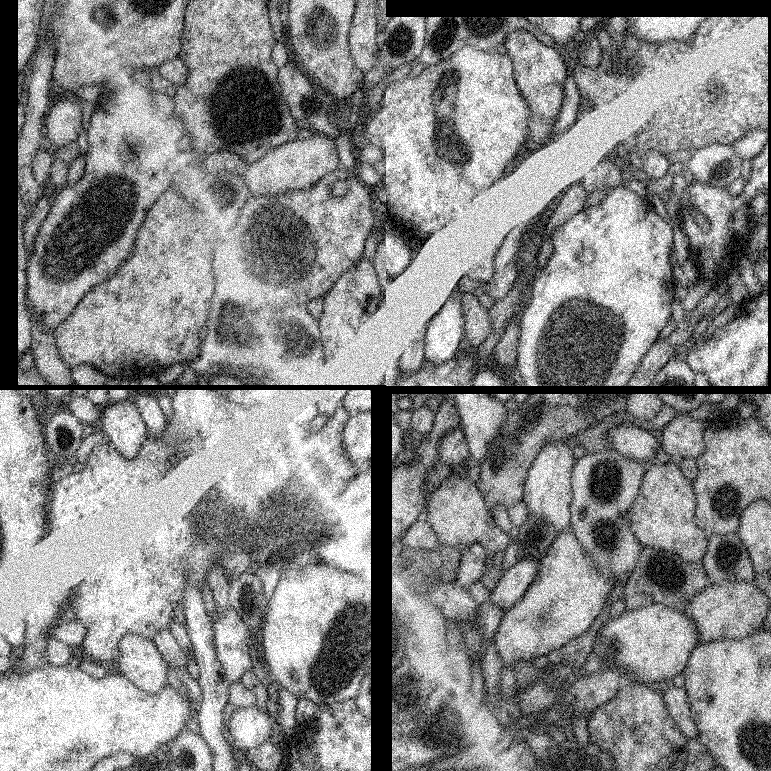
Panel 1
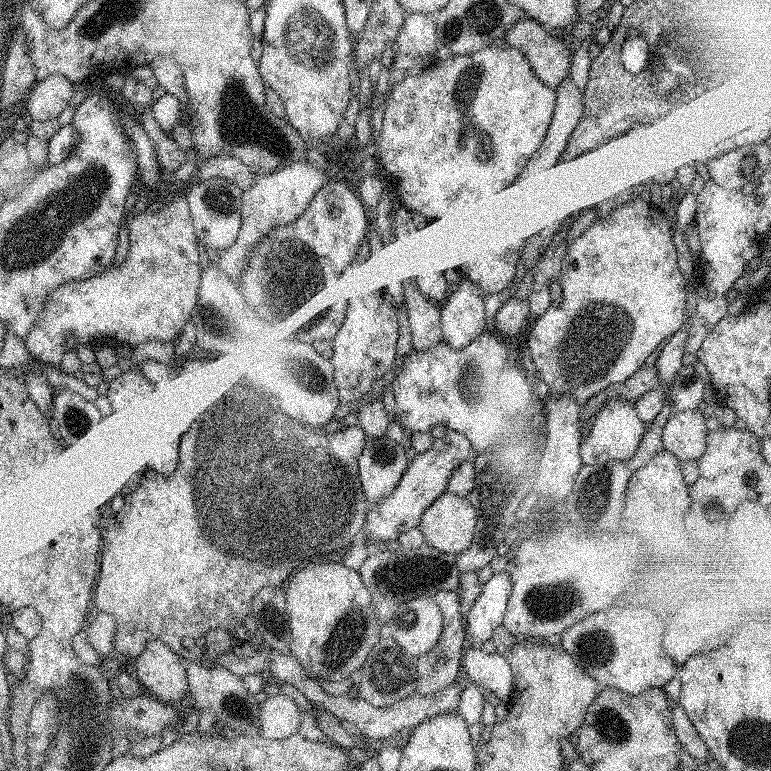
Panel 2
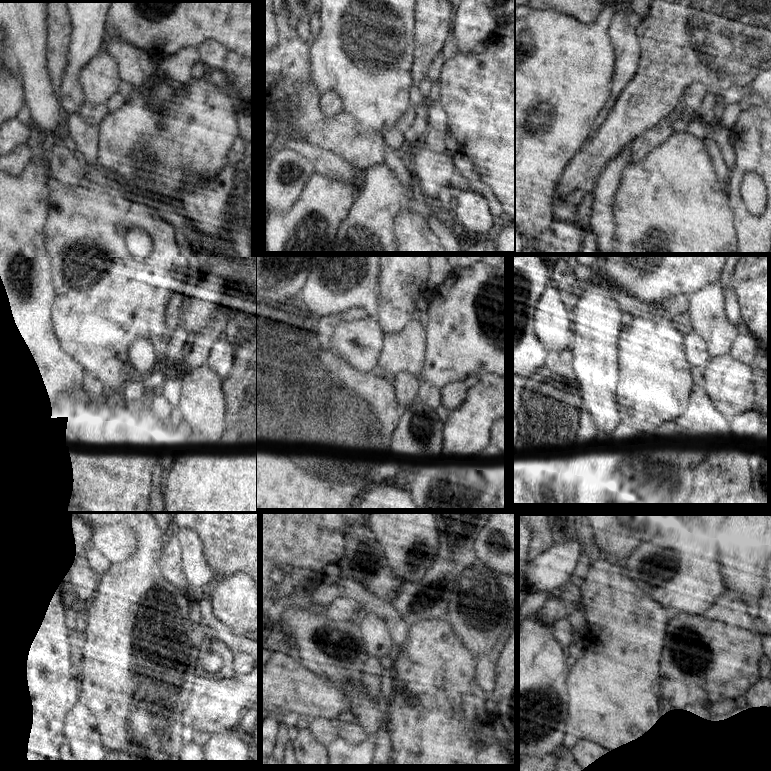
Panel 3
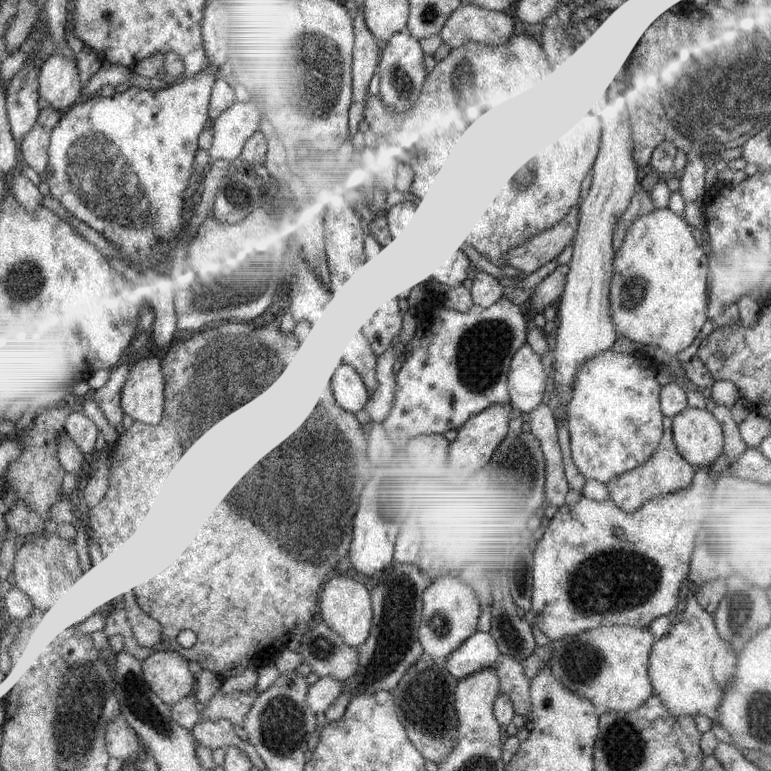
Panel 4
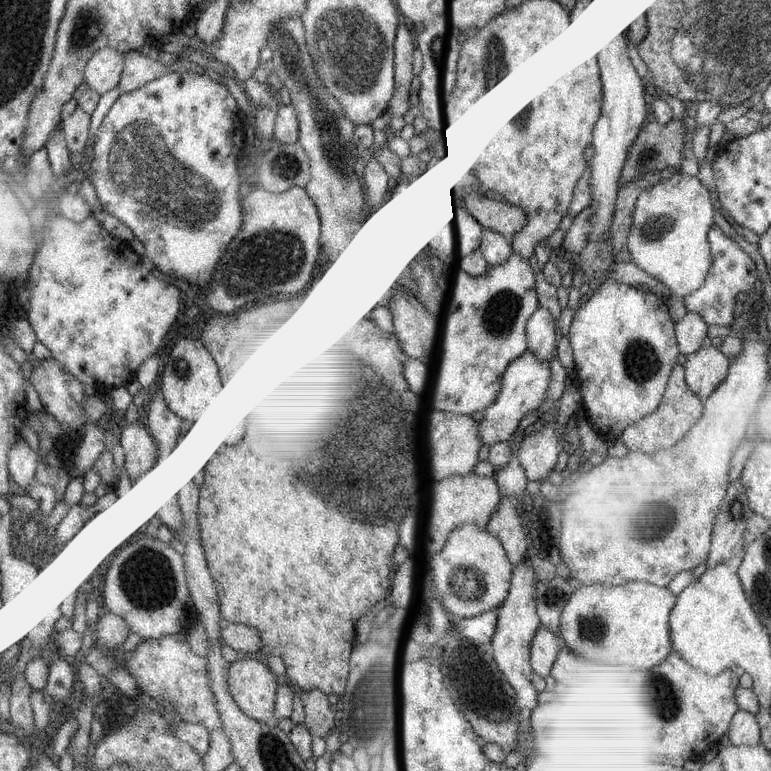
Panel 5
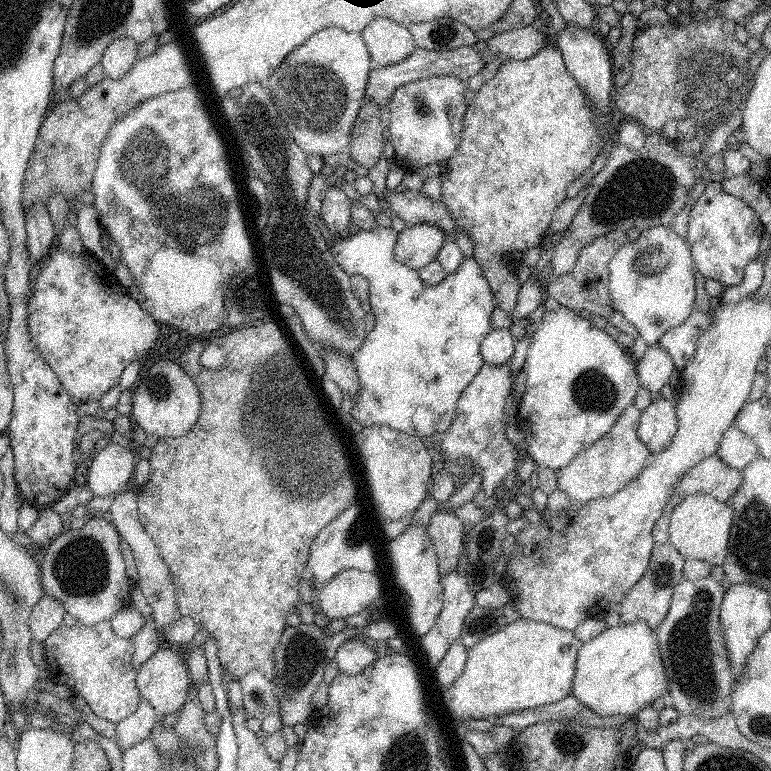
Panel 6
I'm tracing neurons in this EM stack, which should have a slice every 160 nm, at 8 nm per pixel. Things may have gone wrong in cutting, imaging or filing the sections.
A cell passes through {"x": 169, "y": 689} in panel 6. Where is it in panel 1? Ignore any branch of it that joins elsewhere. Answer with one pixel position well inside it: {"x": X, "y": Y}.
{"x": 140, "y": 659}

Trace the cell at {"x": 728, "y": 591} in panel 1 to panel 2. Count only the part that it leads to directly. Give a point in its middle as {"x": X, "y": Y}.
{"x": 697, "y": 626}

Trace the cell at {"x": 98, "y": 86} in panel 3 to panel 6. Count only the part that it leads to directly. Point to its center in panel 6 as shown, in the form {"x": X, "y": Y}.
{"x": 121, "y": 56}

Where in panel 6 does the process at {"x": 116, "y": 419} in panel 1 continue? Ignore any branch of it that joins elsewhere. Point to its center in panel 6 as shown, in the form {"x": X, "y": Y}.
{"x": 168, "y": 404}

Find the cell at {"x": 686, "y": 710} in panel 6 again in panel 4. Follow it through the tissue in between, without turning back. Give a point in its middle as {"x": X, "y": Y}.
{"x": 745, "y": 610}

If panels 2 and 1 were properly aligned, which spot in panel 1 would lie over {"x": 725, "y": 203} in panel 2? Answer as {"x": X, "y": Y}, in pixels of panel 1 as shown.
{"x": 714, "y": 203}

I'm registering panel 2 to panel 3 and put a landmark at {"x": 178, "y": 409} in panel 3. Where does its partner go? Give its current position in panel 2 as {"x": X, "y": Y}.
{"x": 110, "y": 397}

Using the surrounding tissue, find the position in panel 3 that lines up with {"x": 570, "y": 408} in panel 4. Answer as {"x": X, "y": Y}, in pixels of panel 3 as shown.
{"x": 600, "y": 358}

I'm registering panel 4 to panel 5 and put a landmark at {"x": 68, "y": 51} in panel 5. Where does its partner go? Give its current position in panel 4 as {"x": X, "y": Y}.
{"x": 33, "y": 48}

